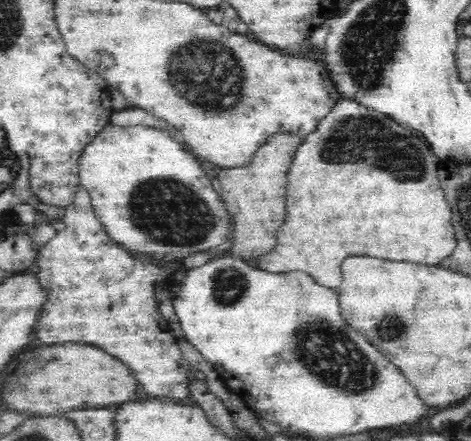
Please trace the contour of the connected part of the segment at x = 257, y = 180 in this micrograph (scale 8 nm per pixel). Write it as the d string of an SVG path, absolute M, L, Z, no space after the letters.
M278 132L262 143L262 146L249 158L248 164L226 168L218 172L218 180L222 184L222 198L226 200L228 210L234 214L236 230L230 246L232 256L242 256L251 262L256 256L268 252L276 244L276 230L284 220L284 192L286 192L286 174L294 160L296 148L304 142L304 134Z

